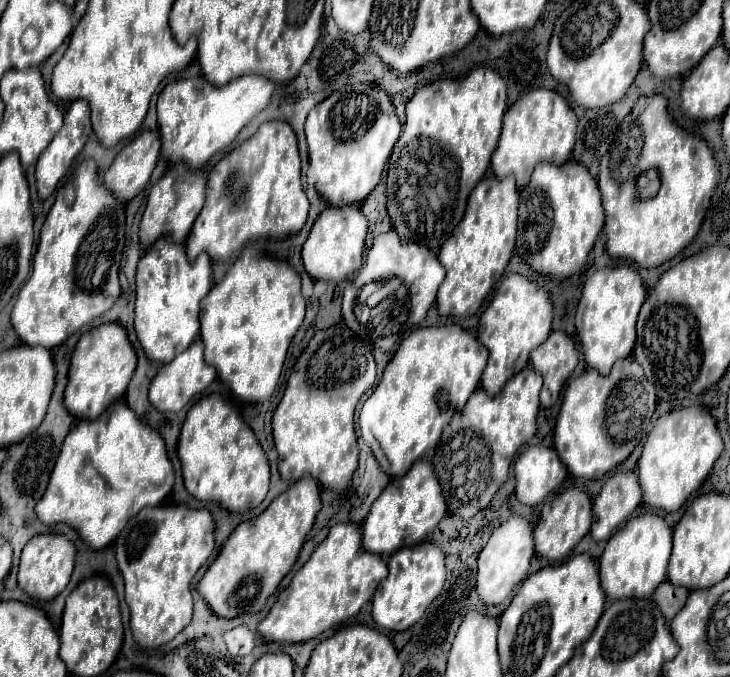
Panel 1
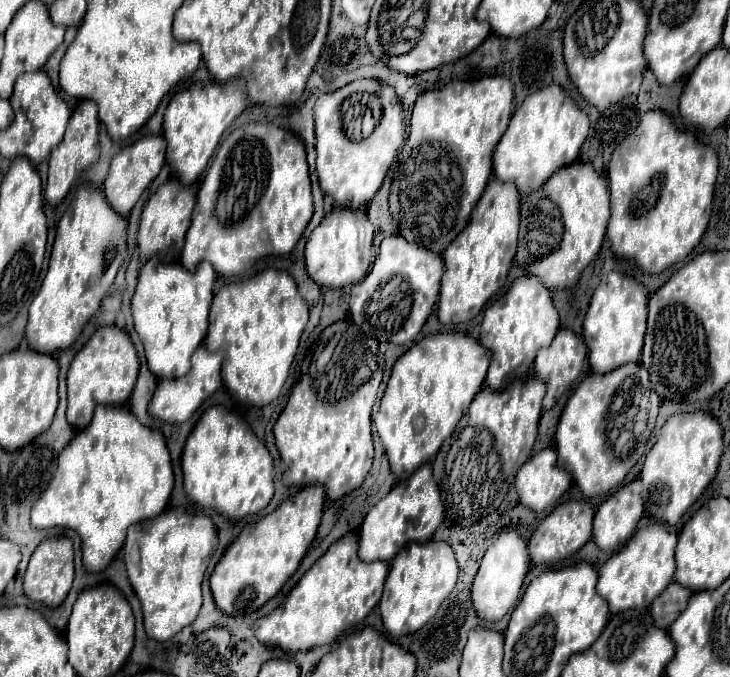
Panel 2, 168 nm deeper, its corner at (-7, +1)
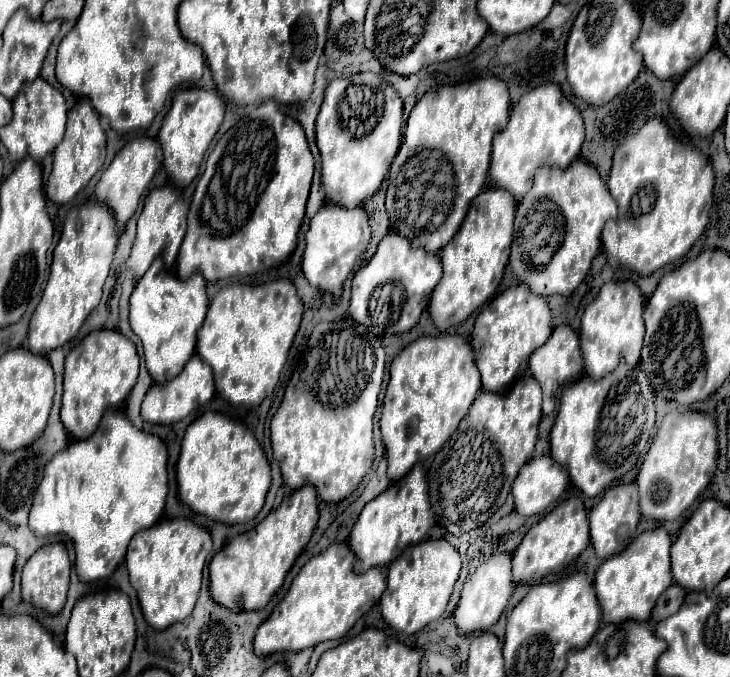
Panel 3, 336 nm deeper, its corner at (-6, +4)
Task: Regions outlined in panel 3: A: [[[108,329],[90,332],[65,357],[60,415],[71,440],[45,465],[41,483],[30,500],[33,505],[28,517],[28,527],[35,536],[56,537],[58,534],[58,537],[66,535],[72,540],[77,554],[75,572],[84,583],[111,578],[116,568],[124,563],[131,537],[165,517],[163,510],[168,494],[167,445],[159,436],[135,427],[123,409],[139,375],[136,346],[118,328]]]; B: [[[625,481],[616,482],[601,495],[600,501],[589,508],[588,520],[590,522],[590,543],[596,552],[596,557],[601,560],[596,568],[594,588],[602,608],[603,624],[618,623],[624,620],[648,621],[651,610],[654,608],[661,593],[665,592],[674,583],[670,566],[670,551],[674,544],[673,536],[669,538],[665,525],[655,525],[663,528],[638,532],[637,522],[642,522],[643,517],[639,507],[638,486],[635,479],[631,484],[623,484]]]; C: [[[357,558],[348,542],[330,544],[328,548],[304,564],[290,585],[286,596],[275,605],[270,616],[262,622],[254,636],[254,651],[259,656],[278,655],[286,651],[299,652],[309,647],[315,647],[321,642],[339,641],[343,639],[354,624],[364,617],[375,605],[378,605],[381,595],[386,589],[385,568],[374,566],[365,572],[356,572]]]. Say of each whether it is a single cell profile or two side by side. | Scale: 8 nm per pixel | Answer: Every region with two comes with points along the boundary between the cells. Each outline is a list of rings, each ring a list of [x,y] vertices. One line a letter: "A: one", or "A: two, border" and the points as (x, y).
A: two, border (122, 408), (109, 407), (102, 414), (90, 435), (84, 438), (71, 439)
B: two, border (637, 531), (624, 548), (601, 561)
C: one

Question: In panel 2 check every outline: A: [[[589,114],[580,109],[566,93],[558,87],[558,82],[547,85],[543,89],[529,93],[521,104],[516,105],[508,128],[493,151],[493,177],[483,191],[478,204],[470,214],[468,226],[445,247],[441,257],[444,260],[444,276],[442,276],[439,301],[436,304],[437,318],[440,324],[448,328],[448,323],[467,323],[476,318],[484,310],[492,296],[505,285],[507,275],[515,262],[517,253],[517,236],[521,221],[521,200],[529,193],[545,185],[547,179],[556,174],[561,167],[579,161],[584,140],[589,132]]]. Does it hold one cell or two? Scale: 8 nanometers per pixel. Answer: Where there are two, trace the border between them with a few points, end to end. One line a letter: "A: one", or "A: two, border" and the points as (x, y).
A: two, border (493, 177), (512, 182), (522, 197)

